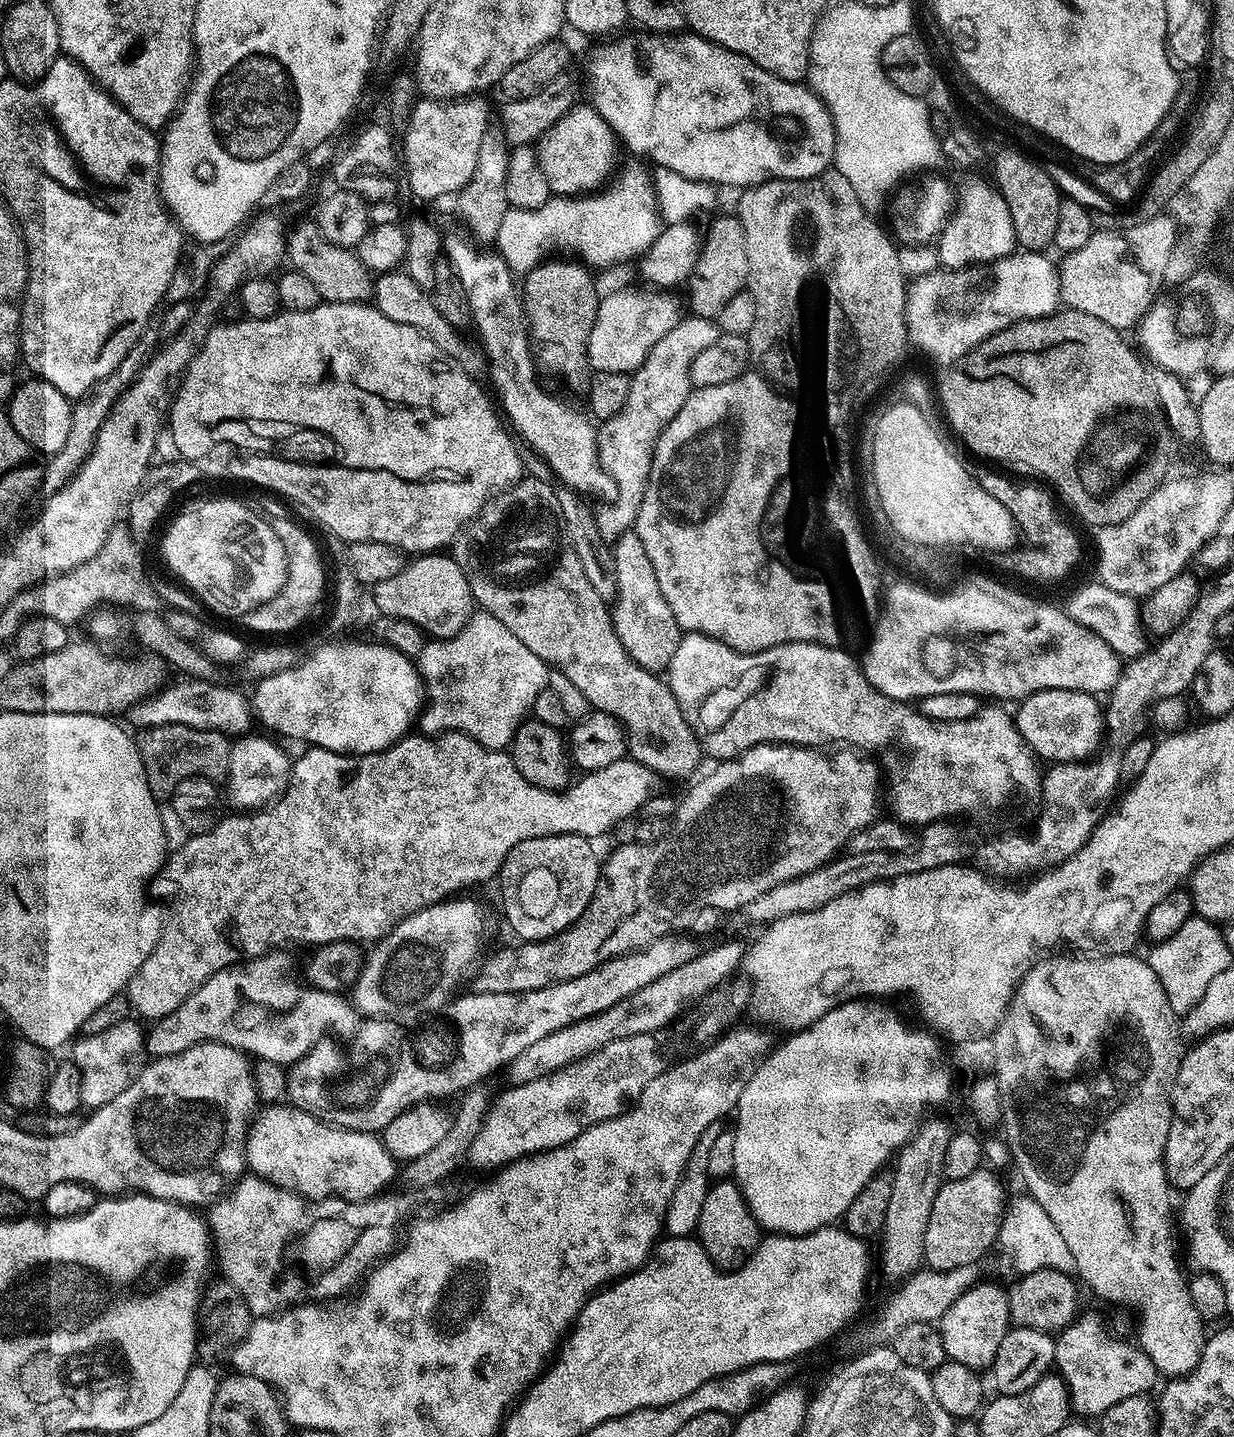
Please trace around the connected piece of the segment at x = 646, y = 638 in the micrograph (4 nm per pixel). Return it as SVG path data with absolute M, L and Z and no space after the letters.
M635 531L625 532L628 533L616 540L612 560L610 556L610 567L615 577L614 601L616 600L616 605L612 604L610 608L612 630L624 655L629 656L639 668L660 674L667 669L670 658L674 656L682 629L676 625L676 619L670 614L670 608L658 590L654 568L650 566L650 560L646 558Z

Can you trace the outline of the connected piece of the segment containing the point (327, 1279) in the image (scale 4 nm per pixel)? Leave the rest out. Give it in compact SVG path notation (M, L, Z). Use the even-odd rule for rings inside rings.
M245 1174L236 1181L234 1187L223 1193L207 1209L206 1225L210 1233L211 1243L214 1245L214 1260L220 1263L219 1275L238 1290L238 1294L248 1304L253 1317L274 1316L278 1312L283 1312L285 1308L291 1308L295 1305L308 1302L327 1302L333 1298L340 1298L345 1295L344 1292L352 1283L355 1285L361 1279L361 1276L375 1263L382 1260L388 1253L393 1251L396 1240L396 1227L400 1224L400 1219L408 1212L412 1200L408 1196L388 1196L381 1194L371 1200L306 1200L296 1192L291 1192L285 1188L274 1186L266 1182L261 1176Z

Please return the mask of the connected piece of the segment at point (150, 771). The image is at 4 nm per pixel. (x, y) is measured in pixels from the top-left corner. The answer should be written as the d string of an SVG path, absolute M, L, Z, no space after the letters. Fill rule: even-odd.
M163 724L143 729L139 733L138 743L142 766L146 770L146 782L150 782L150 790L156 795L157 801L167 801L174 786L191 776L201 776L213 782L223 781L227 777L232 740L223 732L181 724Z

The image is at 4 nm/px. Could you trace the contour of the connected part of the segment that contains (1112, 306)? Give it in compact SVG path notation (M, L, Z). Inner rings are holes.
M1155 216L1150 222L1142 222L1138 226L1130 226L1125 232L1093 231L1084 246L1067 253L1064 261L1059 261L1060 298L1067 307L1082 310L1086 314L1094 314L1094 318L1102 318L1106 326L1127 330L1135 329L1144 316L1157 303L1160 288L1165 287L1164 275L1170 262L1170 254L1174 250L1177 227L1171 216Z

